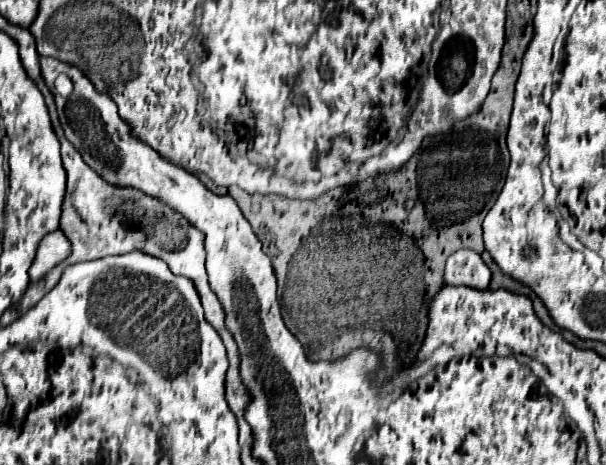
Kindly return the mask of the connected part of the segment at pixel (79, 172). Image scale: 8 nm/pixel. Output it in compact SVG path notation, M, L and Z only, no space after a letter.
M20 46L20 52L30 52L30 64L22 64L24 70L32 80L36 80L36 86L40 86L40 92L44 96L46 106L52 121L52 125L60 144L62 144L62 164L68 174L66 182L66 196L64 196L64 206L62 206L62 216L60 216L60 228L68 238L72 238L72 250L56 270L50 270L44 276L44 294L48 294L54 284L60 280L60 274L66 266L76 264L76 262L86 262L86 260L98 260L104 256L112 254L126 254L132 250L146 252L154 258L160 258L168 264L172 274L186 276L194 282L202 306L204 306L204 316L206 322L216 328L220 338L224 340L228 358L240 358L236 340L232 332L224 324L224 308L220 306L218 296L208 284L208 274L204 268L204 234L196 230L184 216L176 214L170 206L164 206L158 198L152 198L148 194L140 194L140 190L128 190L128 188L116 188L108 182L104 182L78 154L78 150L66 140L64 130L60 122L53 94L46 88L40 68L38 68L38 52L36 46Z

